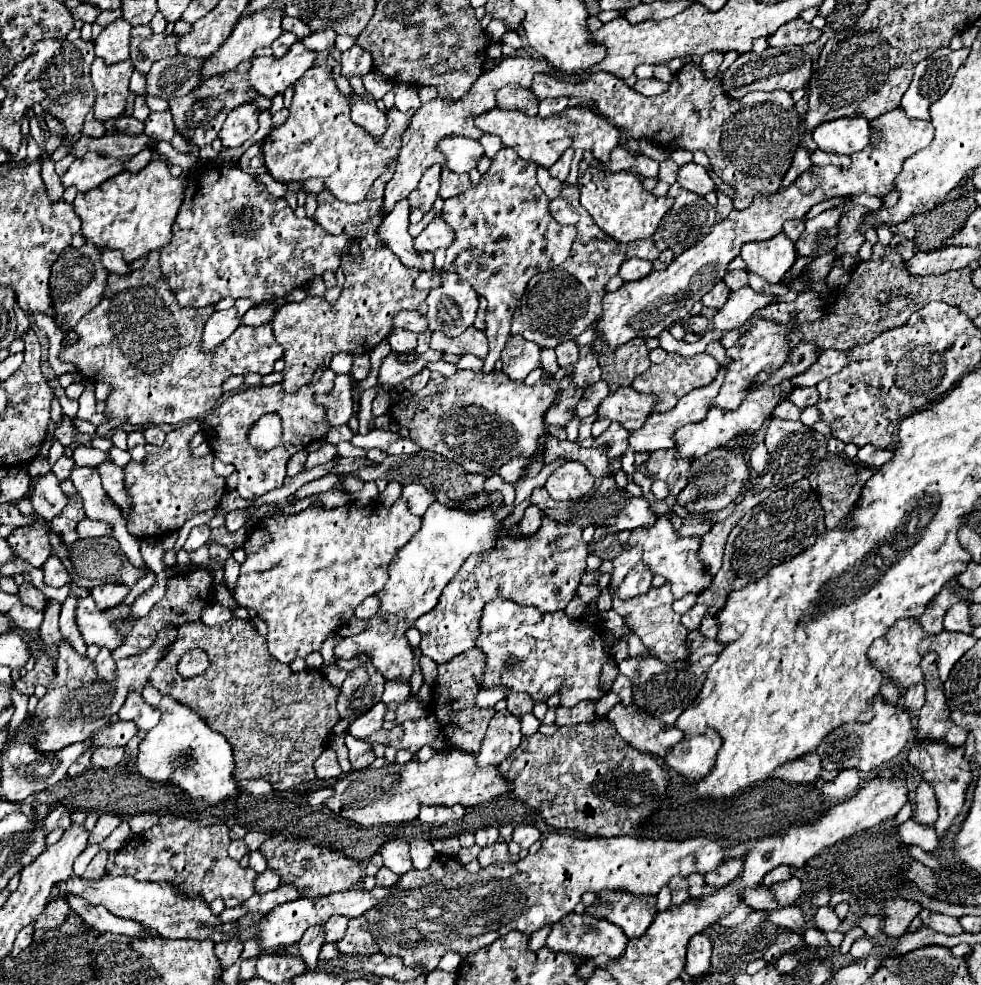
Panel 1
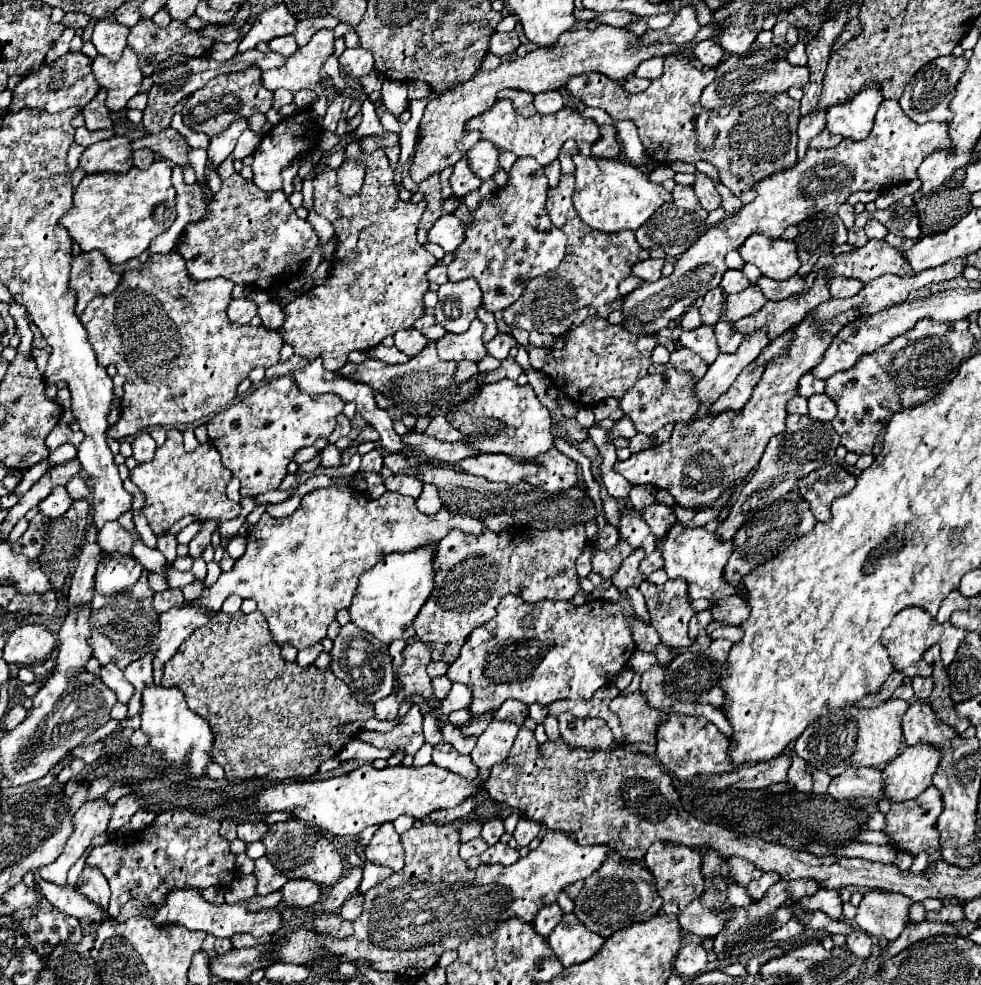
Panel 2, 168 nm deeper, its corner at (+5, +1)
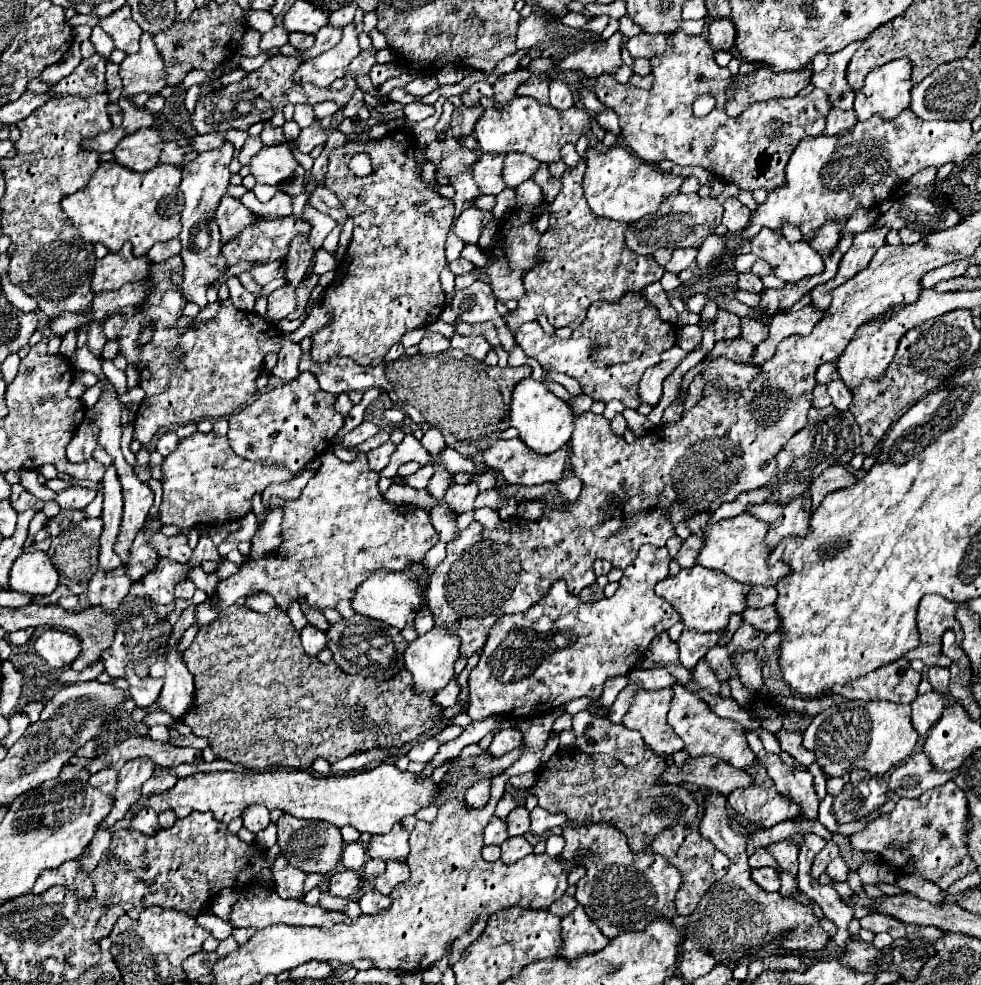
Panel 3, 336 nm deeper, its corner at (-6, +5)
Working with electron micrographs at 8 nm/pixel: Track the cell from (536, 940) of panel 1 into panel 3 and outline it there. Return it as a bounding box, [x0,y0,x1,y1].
[549,895,577,917]

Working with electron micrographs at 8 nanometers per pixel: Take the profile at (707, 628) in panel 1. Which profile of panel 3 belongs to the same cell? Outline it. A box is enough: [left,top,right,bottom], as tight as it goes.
[745,587,777,609]

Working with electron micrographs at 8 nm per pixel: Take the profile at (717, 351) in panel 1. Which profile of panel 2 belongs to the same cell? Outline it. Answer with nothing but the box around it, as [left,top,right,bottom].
[714,321,744,353]

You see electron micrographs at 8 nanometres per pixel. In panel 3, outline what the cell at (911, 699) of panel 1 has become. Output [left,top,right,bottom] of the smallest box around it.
[927,667,949,693]

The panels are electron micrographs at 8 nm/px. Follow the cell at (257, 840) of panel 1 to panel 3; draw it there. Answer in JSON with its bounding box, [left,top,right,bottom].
[243,805,271,833]

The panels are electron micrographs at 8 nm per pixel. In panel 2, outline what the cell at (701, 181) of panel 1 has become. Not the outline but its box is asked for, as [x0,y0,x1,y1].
[694,173,722,211]

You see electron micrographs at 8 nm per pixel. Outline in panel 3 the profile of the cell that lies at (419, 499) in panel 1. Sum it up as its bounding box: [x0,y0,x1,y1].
[443,483,479,513]

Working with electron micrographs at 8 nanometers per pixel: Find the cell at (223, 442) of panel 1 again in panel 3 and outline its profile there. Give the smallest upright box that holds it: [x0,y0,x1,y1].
[227,371,343,473]

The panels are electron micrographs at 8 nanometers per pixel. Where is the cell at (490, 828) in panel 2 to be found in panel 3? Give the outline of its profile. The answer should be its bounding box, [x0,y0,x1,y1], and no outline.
[507,807,529,837]

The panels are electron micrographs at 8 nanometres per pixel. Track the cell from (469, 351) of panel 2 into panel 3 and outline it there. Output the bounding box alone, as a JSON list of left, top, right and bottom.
[451,335,491,361]

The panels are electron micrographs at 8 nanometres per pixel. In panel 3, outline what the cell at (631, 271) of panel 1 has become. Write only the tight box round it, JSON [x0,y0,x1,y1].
[665,249,697,273]

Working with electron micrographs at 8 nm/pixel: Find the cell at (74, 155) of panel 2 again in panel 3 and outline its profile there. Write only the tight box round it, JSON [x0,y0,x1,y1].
[83,127,125,153]

